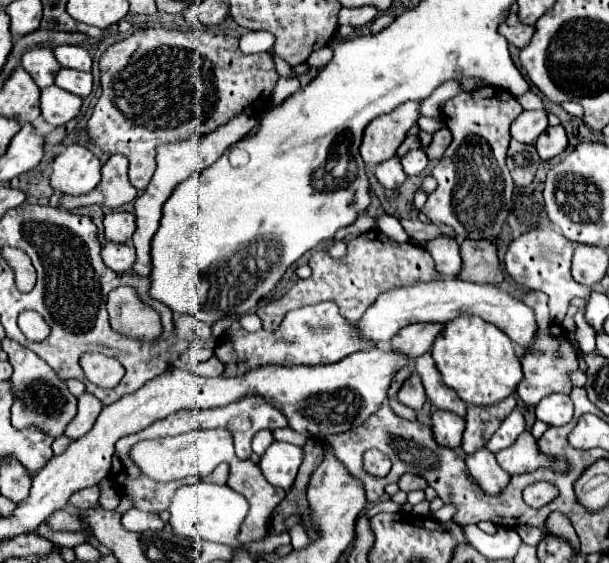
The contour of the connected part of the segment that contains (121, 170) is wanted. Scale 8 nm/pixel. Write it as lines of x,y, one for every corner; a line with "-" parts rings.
122,154
110,156
108,162
102,166
102,180
100,184
86,196
66,198
62,196
62,208
74,210
80,206
108,206
120,208
136,198
136,188
128,182
128,160

